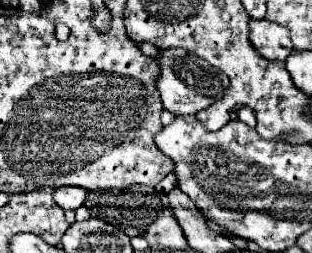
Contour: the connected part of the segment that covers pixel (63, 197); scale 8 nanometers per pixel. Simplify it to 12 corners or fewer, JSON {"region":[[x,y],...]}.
{"region":[[57,187],[53,193],[61,209],[79,209],[87,197],[81,187]]}

